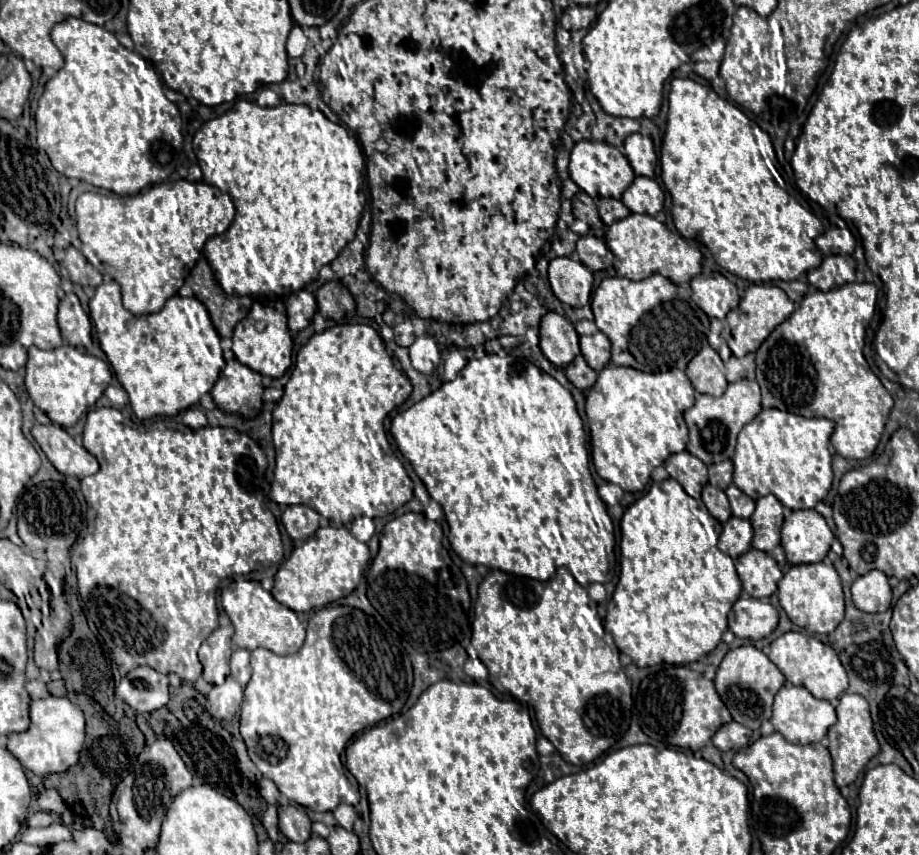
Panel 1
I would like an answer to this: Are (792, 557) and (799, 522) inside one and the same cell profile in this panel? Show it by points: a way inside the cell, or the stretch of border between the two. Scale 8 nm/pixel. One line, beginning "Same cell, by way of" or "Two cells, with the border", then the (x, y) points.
Same cell, by way of (794, 558), (802, 543)

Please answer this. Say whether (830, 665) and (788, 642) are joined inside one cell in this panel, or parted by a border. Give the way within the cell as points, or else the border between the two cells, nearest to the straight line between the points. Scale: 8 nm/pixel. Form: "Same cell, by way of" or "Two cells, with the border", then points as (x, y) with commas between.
Same cell, by way of (808, 654)

